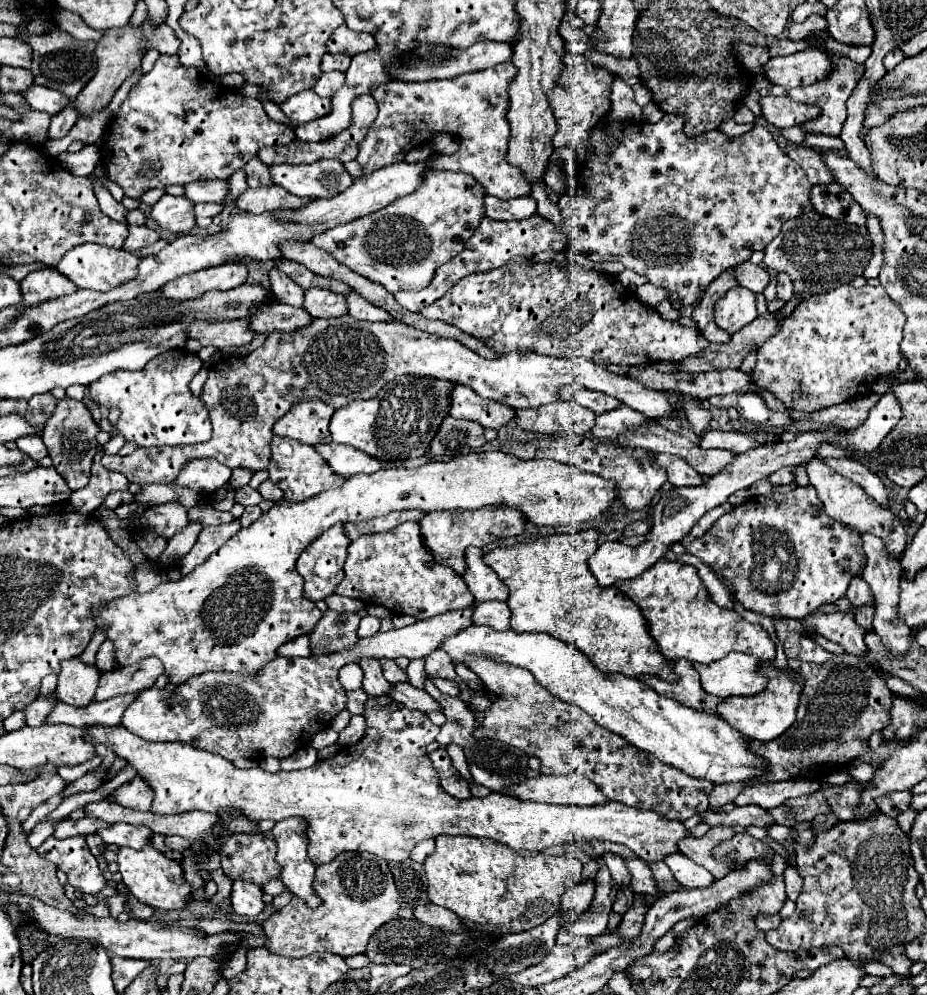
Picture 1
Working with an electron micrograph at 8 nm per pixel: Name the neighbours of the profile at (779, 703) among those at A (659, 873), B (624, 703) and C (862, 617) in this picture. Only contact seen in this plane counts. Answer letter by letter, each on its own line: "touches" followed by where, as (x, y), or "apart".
A: apart
B: touches (730, 725)
C: apart

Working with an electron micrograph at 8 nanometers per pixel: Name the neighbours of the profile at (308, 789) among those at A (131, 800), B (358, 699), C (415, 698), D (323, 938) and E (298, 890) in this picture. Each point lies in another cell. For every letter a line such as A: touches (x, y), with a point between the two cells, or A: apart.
A: touches (150, 786)
B: touches (363, 705)
C: touches (411, 708)
D: touches (352, 851)
E: touches (305, 835)

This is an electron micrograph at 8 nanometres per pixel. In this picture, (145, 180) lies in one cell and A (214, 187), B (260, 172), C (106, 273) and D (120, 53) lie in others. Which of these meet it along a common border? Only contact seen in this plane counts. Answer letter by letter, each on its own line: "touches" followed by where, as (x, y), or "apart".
A: touches (206, 179)
B: touches (248, 161)
C: apart
D: touches (169, 54)

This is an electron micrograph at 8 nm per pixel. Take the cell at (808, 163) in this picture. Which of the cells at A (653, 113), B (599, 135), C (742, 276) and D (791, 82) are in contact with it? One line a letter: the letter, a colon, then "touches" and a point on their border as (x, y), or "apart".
A: apart
B: touches (798, 165)
C: apart
D: apart

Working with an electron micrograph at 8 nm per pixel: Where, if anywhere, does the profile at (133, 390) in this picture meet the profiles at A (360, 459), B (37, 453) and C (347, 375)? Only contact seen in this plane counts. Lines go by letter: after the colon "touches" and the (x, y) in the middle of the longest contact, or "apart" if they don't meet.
A: apart
B: apart
C: touches (211, 425)

